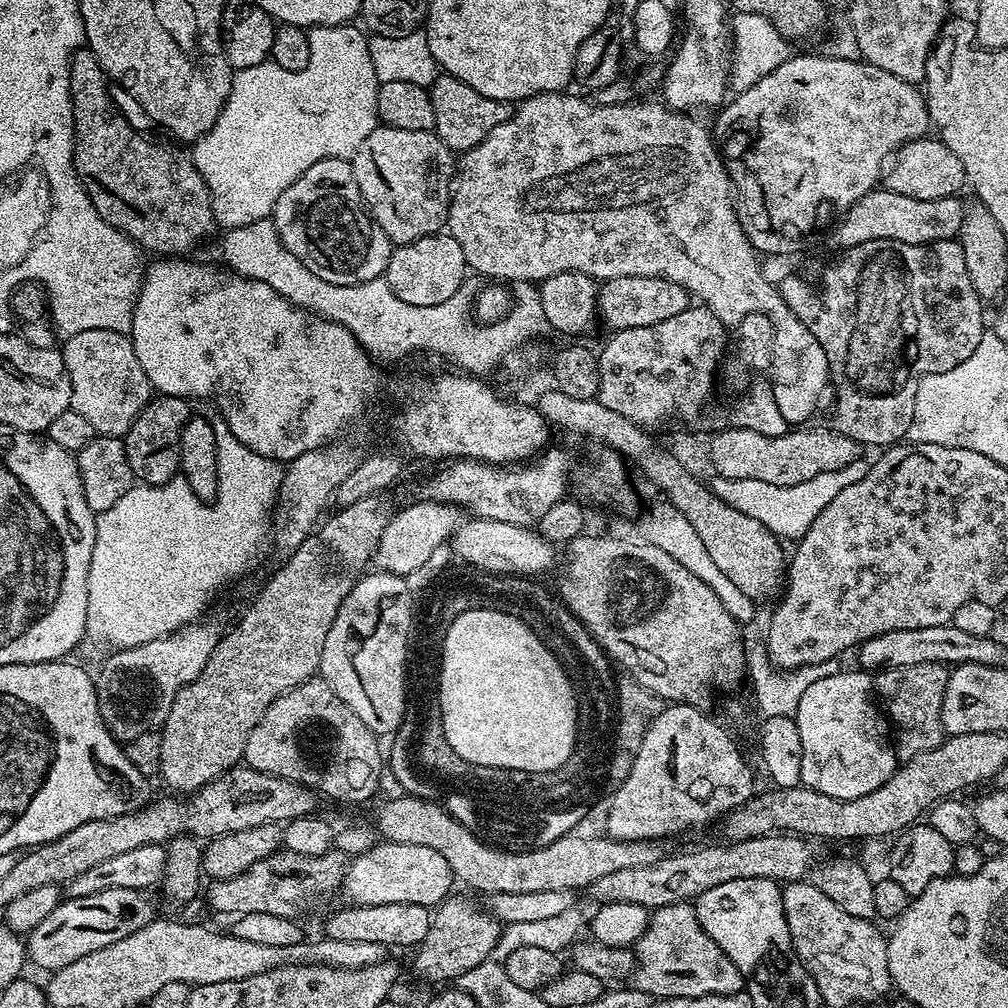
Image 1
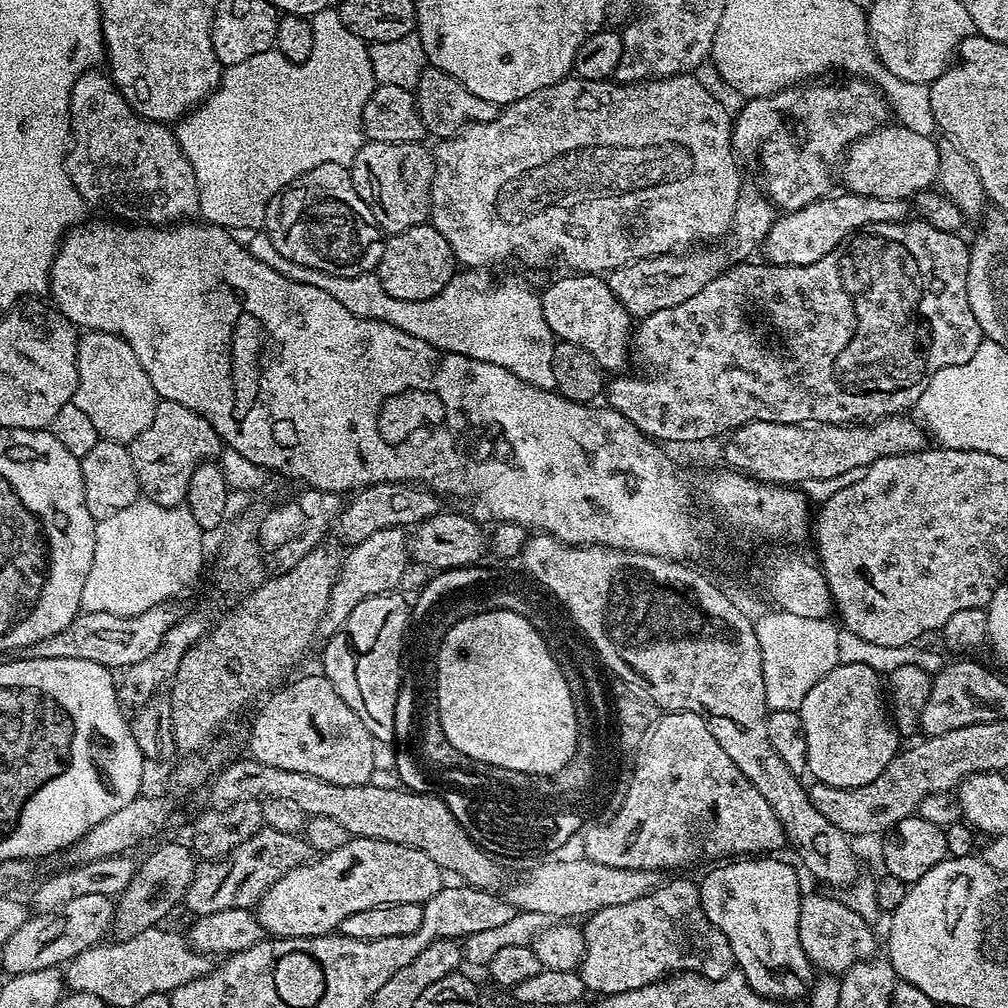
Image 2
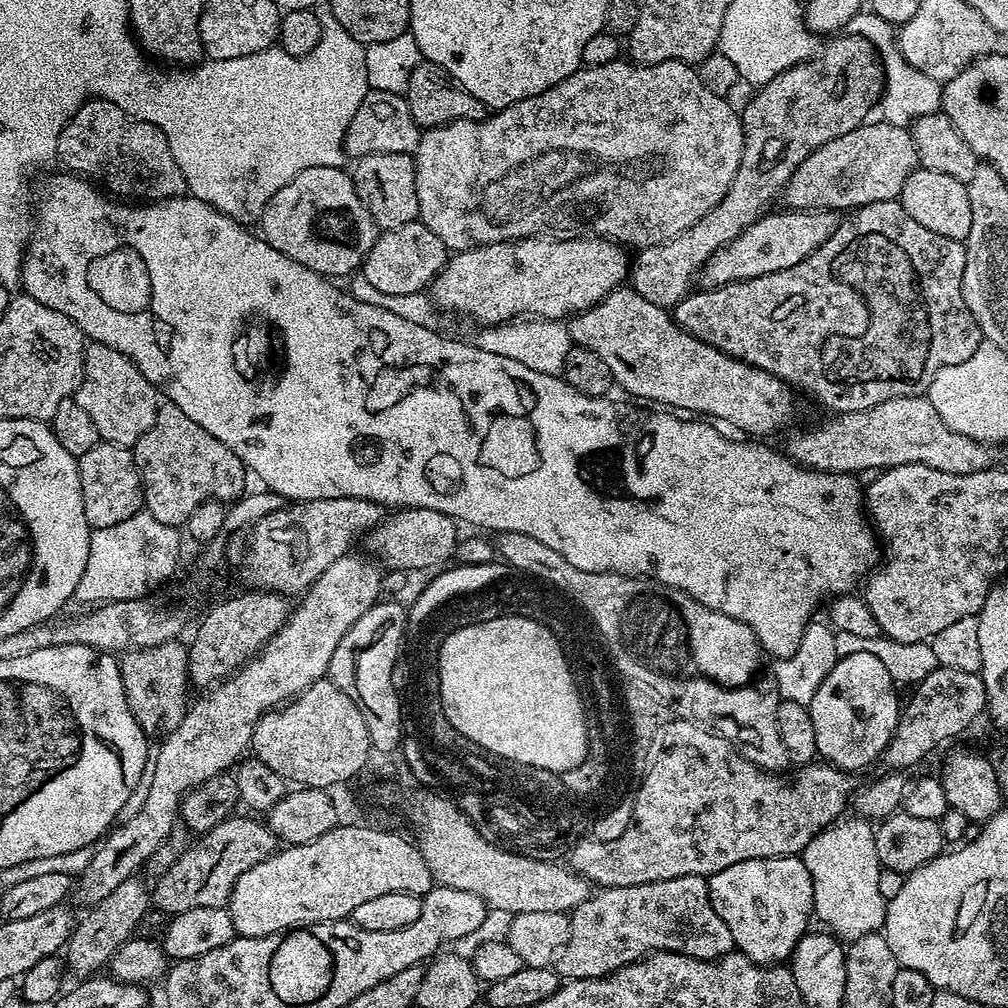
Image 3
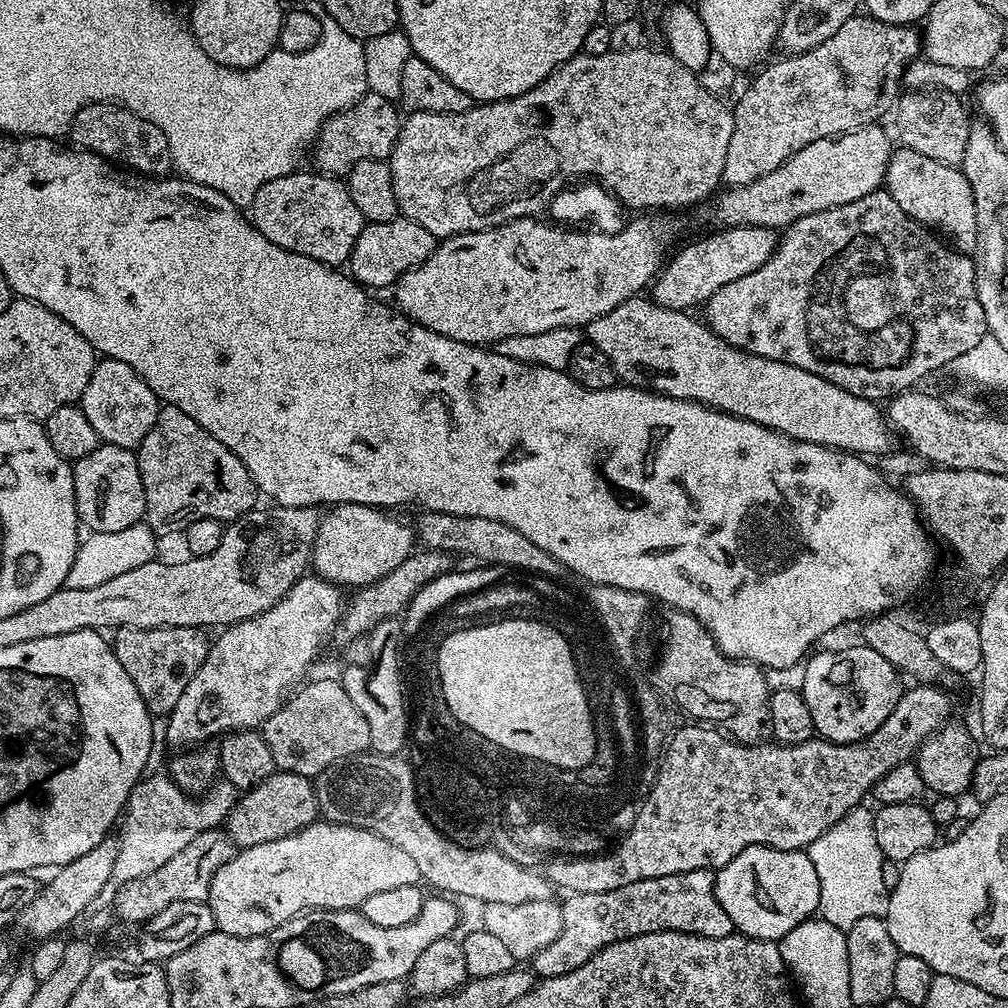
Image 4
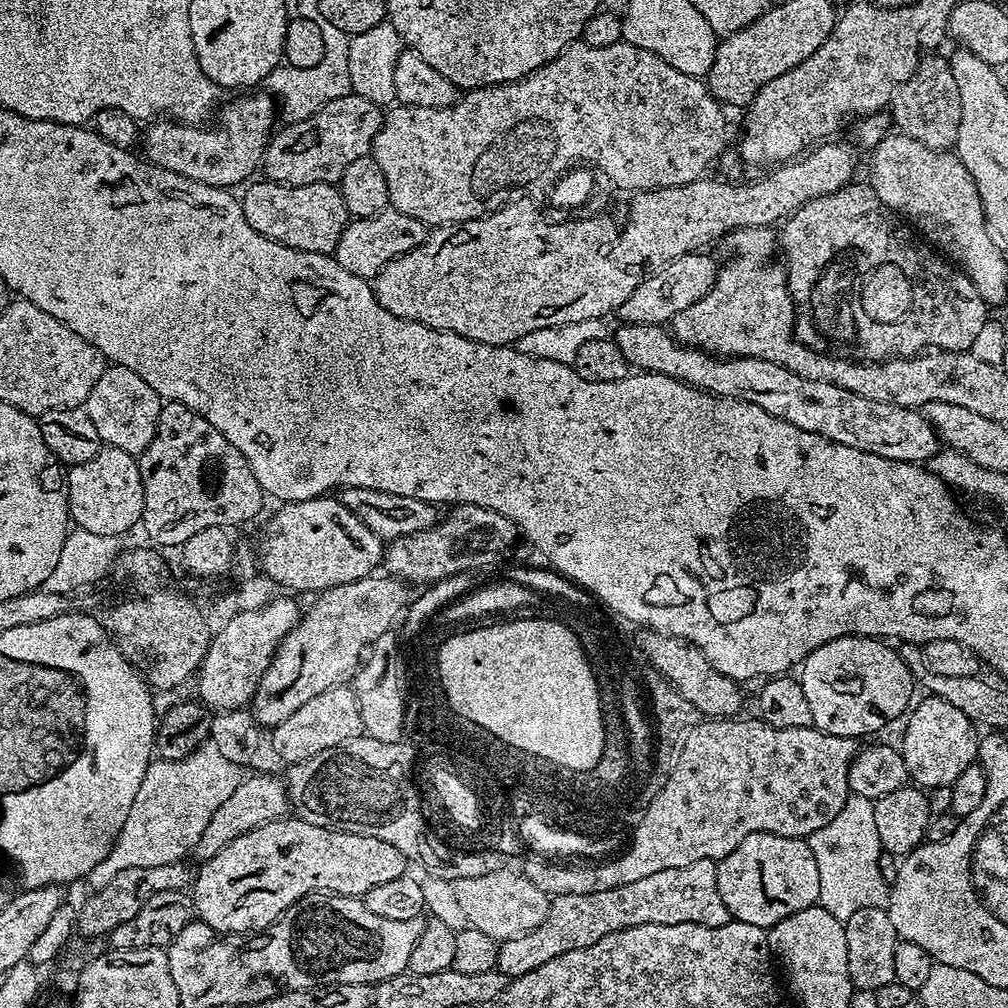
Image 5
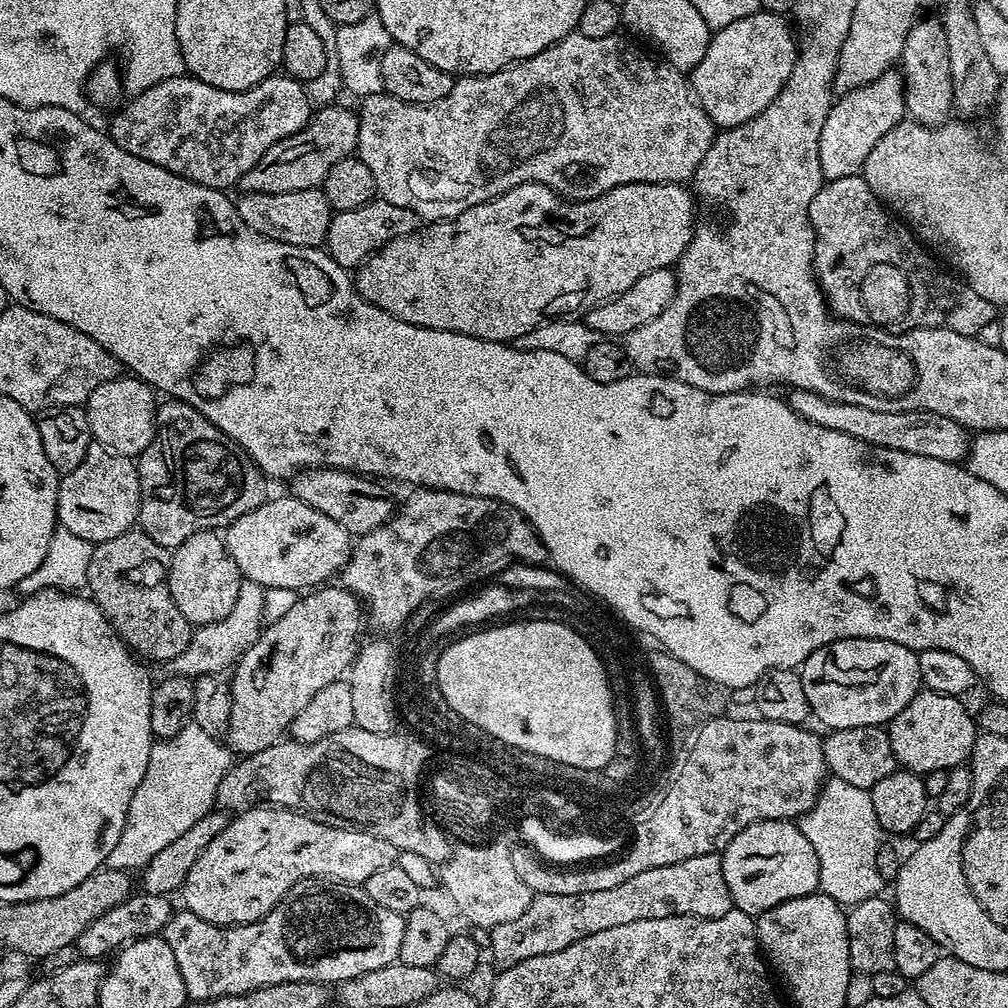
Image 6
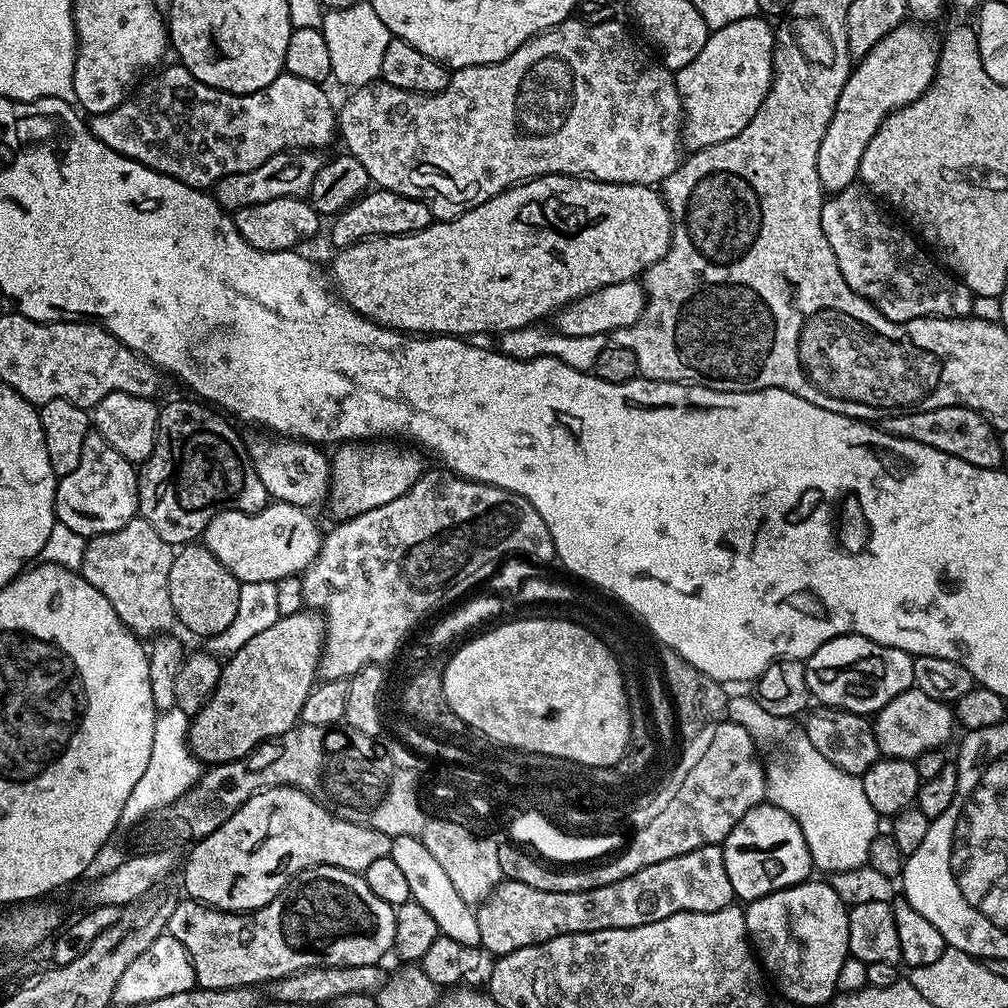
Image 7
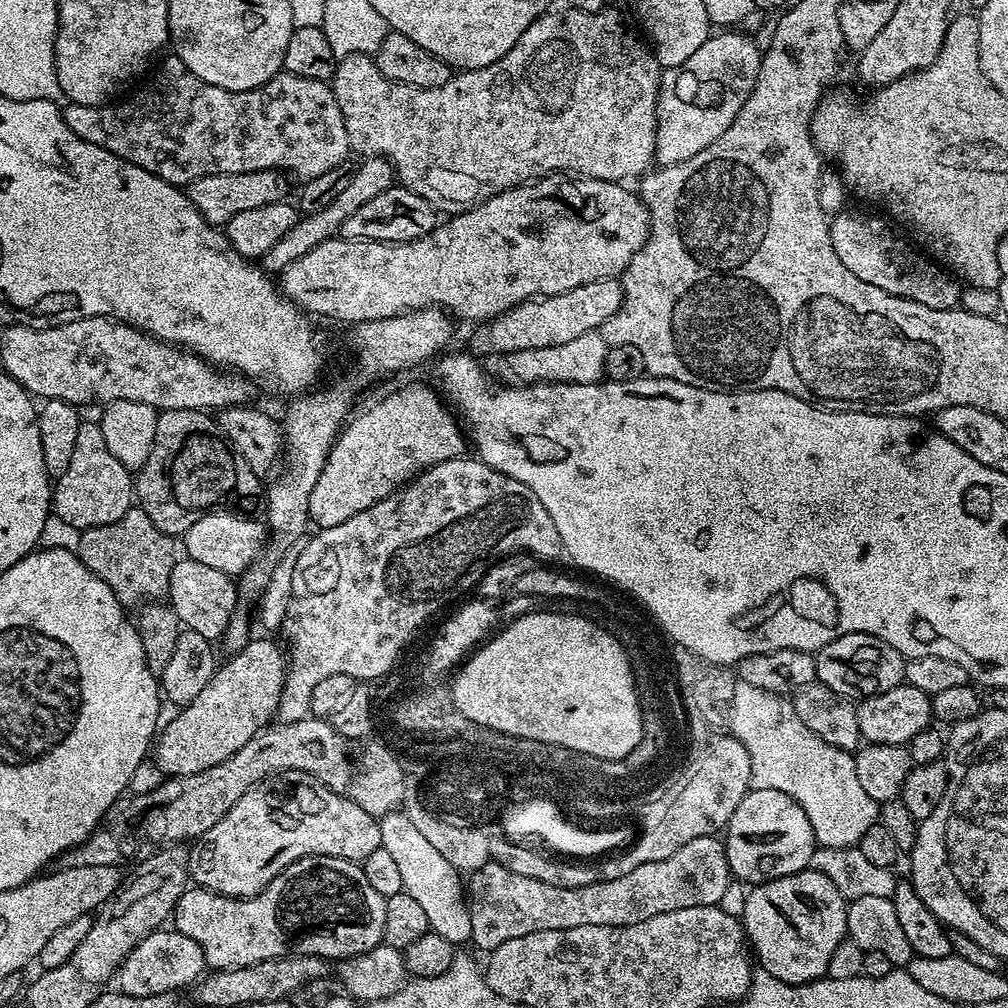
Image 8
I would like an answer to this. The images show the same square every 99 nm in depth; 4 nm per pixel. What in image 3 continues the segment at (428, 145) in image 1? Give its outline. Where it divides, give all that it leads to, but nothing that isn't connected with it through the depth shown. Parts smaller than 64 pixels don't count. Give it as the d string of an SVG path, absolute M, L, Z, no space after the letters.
M370 154L355 161L356 169L350 175L362 206L374 218L377 229L406 226L406 222L417 219L418 190L416 189L416 162L409 154Z

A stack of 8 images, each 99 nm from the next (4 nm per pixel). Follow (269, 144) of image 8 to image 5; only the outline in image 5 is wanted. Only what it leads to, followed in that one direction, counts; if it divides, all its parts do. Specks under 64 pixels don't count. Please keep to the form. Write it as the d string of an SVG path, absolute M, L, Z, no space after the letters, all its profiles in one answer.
M264 90L237 95L240 96L237 100L230 101L224 109L221 107L220 121L216 128L181 124L171 118L160 118L149 123L148 133L142 136L143 155L150 164L215 188L232 190L235 184L243 185L251 181L257 175L258 165L263 161L268 141L272 139L277 127L277 101L267 91L260 91Z

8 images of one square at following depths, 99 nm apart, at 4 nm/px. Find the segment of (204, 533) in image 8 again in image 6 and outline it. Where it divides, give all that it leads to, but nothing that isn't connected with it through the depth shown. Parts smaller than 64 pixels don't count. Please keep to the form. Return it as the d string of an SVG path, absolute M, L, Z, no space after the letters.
M285 494L275 500L269 498L262 506L250 510L250 514L242 514L233 524L227 525L223 533L224 544L230 550L234 562L238 566L241 577L252 583L258 583L265 590L272 588L304 588L315 589L317 586L324 586L328 580L337 575L348 564L352 556L354 538L334 518L326 518L314 506L306 506L306 502L296 499L291 494Z

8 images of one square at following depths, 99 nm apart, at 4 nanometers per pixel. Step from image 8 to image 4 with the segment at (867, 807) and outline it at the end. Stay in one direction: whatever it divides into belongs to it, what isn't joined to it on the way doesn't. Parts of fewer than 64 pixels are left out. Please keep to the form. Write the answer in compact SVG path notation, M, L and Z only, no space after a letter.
M864 806L850 809L830 830L826 830L806 851L814 870L818 870L820 887L819 915L843 930L854 926L858 918L884 918L888 914L890 891L882 884L882 864L885 860L874 838L873 813Z

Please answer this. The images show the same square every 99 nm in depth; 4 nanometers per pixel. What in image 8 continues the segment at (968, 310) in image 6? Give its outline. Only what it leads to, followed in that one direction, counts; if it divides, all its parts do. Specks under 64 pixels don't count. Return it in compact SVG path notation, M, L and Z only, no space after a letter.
M845 210L831 217L828 226L830 242L834 242L834 254L838 254L846 270L862 278L862 282L878 286L878 290L886 290L886 294L922 302L922 306L930 306L930 310L957 307L961 303L961 281L947 268L913 247L907 239L904 241L895 232L897 229L883 215L880 216Z

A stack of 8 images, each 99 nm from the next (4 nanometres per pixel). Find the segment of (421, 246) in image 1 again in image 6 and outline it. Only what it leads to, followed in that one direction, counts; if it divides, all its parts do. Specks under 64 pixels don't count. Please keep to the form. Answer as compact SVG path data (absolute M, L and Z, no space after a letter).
M379 198L371 200L366 206L358 206L358 210L346 210L335 213L330 222L326 251L338 262L338 266L355 270L378 251L383 244L388 244L394 238L409 236L411 232L421 227L421 217L414 210L394 206L394 202L386 202Z

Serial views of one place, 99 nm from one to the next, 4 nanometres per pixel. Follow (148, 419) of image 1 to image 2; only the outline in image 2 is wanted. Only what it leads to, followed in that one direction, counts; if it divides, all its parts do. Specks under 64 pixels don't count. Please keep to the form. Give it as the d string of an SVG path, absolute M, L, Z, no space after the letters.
M157 399L154 419L150 426L138 434L128 445L128 453L134 462L134 474L138 474L141 493L158 506L175 508L184 504L188 493L190 474L202 463L212 462L221 455L220 435L194 410L178 402Z

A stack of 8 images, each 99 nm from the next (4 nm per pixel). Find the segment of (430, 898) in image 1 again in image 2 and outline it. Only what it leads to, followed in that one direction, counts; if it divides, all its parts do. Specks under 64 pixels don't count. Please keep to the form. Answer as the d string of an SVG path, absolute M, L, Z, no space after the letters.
M358 836L349 838L336 850L317 855L308 863L282 874L264 891L264 897L255 905L254 911L269 937L326 936L339 929L342 918L350 918L350 914L358 914L358 910L370 910L370 906L386 906L394 902L425 904L445 887L444 879L445 873L438 862L430 858L430 854L422 854L422 850L414 850L398 842L382 842Z

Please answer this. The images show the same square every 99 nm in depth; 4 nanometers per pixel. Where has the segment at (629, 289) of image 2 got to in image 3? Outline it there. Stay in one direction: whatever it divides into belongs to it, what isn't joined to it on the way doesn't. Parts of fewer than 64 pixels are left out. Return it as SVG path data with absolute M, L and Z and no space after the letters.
M840 34L828 45L821 47L816 55L804 60L800 64L790 66L782 70L770 82L759 85L752 96L752 101L742 108L742 123L744 126L744 149L742 150L742 162L738 166L738 174L734 174L734 182L730 182L730 190L726 190L720 196L718 206L694 226L682 230L674 238L670 238L661 244L655 244L649 248L641 248L635 253L630 264L630 286L646 302L654 302L654 306L671 309L680 300L683 300L690 291L688 283L692 275L699 273L712 255L722 246L726 246L742 230L754 222L758 222L761 216L769 211L772 199L777 199L778 193L790 178L796 167L808 157L815 148L821 148L826 142L838 138L842 134L850 134L850 130L859 128L869 119L868 111L875 109L880 102L880 96L884 92L884 65L880 62L880 53L877 52L869 40L855 34Z

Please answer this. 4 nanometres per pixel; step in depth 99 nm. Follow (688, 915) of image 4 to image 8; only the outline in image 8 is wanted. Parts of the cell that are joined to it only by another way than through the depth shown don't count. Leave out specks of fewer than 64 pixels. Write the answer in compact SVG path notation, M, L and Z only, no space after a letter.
M719 835L703 836L694 841L686 842L682 850L674 850L670 858L662 858L662 862L646 862L646 866L637 866L635 870L630 870L630 874L625 874L623 878L610 878L610 882L594 882L590 886L578 886L577 888L563 888L562 886L550 886L546 882L538 882L538 878L526 878L526 874L514 874L514 870L506 870L506 866L489 862L484 864L478 871L471 873L466 884L466 899L468 902L468 913L470 914L470 934L471 943L477 944L484 951L490 954L502 942L510 942L510 938L522 938L522 934L534 934L538 930L571 930L573 926L630 926L634 922L646 922L646 918L654 918L657 914L670 914L670 910L686 910L687 908L697 908L698 906L719 905L724 899L729 884L733 883L732 871L728 868L728 859L724 849L723 839Z

